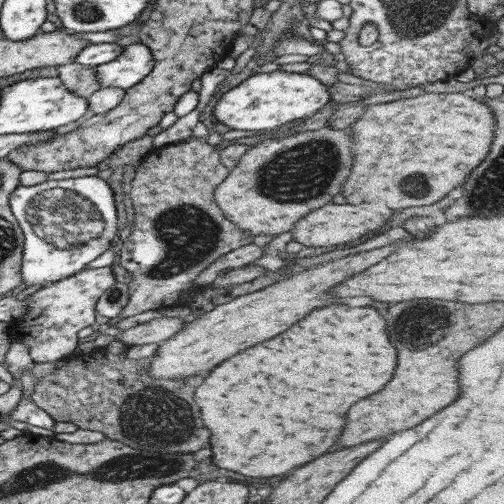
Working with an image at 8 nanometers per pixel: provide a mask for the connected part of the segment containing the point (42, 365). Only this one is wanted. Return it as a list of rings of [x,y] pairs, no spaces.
[[[103,266],[81,270],[63,280],[45,284],[27,295],[27,308],[23,316],[9,323],[9,336],[11,341],[21,341],[29,347],[29,356],[34,361],[31,375],[35,383],[48,376],[57,367],[59,359],[65,359],[66,355],[73,359],[73,355],[77,353],[88,353],[92,350],[94,343],[89,341],[76,343],[77,332],[93,324],[95,304],[104,290],[111,288],[115,282],[127,285],[131,280],[131,274],[121,266]]]

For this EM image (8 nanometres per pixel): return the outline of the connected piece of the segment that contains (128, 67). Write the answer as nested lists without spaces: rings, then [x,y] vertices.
[[[143,43],[121,45],[121,47],[123,52],[115,60],[93,66],[99,88],[113,86],[123,88],[125,91],[143,80],[153,68],[153,57],[149,48]]]

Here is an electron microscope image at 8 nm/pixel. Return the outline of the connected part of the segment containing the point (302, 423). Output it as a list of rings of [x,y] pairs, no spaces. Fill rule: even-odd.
[[[343,304],[325,306],[297,326],[267,342],[255,344],[215,366],[195,388],[195,402],[205,428],[211,430],[213,462],[219,468],[251,478],[285,474],[325,454],[345,426],[345,412],[357,400],[377,392],[395,370],[395,348],[385,334],[385,322],[373,308],[349,308]]]

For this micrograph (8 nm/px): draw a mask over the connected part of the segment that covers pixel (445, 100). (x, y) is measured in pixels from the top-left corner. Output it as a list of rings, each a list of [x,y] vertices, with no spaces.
[[[423,92],[415,98],[401,98],[366,106],[362,112],[365,114],[361,114],[361,118],[351,126],[357,154],[341,194],[347,198],[349,204],[354,205],[383,200],[392,211],[433,204],[441,200],[441,196],[447,194],[451,188],[457,188],[457,180],[463,180],[489,154],[495,132],[493,112],[489,110],[489,106],[474,99],[469,93]]]

